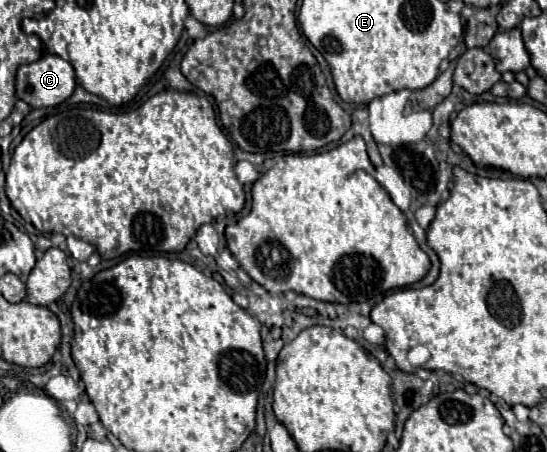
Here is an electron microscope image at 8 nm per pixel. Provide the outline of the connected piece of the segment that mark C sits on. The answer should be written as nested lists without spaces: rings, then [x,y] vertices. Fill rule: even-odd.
[[[53,54],[41,56],[37,62],[23,64],[17,70],[17,98],[31,108],[57,106],[75,90],[73,66]]]

